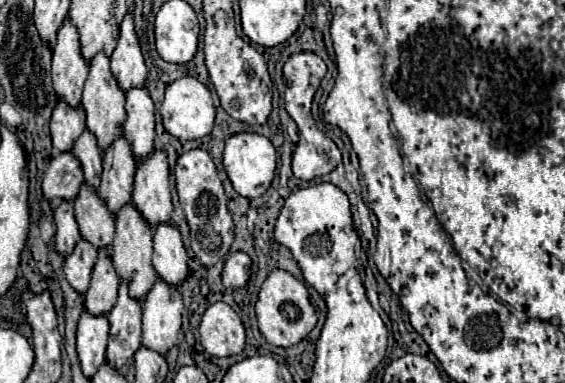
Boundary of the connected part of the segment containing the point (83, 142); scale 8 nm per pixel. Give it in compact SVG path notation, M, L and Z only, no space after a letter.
M86 130L74 144L72 154L78 158L82 172L84 172L84 182L88 188L98 190L100 186L100 176L102 176L102 152L96 144L96 138Z

